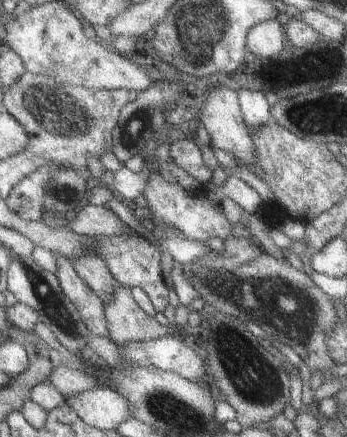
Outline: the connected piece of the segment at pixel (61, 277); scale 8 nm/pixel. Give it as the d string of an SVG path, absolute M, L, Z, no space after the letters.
M51 252L51 254L55 258L54 275L61 292L77 310L89 336L106 337L108 332L105 316L103 316L102 300L81 280L67 256L55 254L55 252Z

